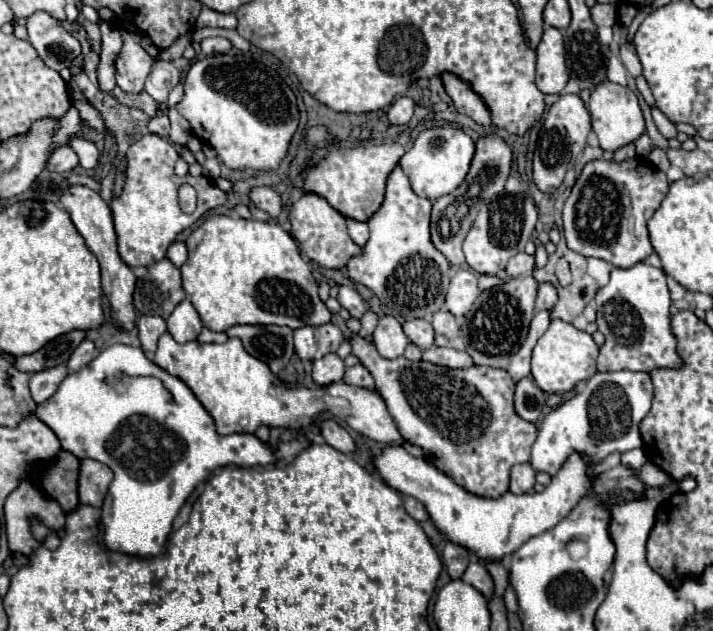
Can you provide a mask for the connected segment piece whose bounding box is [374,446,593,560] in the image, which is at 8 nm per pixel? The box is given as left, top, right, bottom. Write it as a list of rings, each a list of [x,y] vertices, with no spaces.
[[[388,446],[374,460],[382,480],[398,490],[400,494],[410,494],[418,498],[426,510],[434,526],[448,536],[450,542],[466,548],[480,560],[502,560],[506,554],[512,554],[526,540],[550,530],[556,526],[578,502],[592,493],[592,482],[586,476],[588,462],[580,454],[572,454],[562,470],[552,478],[543,492],[532,494],[512,494],[506,492],[500,498],[484,498],[476,496],[462,486],[458,486],[450,476],[436,470],[424,458],[410,456],[402,446]]]

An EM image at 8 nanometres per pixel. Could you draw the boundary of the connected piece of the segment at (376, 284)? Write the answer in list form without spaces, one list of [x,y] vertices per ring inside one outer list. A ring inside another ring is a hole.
[[[396,166],[386,184],[384,204],[368,220],[370,240],[364,246],[364,254],[348,262],[350,280],[364,284],[382,304],[404,316],[404,320],[430,318],[444,308],[448,292],[450,264],[430,242],[430,206],[430,200],[412,192],[406,174]]]

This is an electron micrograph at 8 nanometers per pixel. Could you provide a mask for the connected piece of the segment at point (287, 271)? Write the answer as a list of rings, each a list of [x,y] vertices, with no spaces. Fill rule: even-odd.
[[[210,216],[188,236],[186,244],[188,260],[180,268],[182,286],[206,328],[226,332],[236,324],[278,324],[294,330],[332,320],[330,310],[318,298],[310,264],[278,224]]]

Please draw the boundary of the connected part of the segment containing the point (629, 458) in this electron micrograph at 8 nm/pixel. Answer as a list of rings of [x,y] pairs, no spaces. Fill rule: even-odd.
[[[634,448],[626,454],[622,454],[622,464],[626,468],[632,468],[632,470],[640,470],[644,464],[648,462],[648,456],[644,452],[644,448]]]

